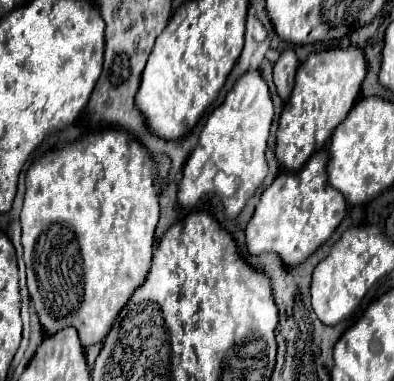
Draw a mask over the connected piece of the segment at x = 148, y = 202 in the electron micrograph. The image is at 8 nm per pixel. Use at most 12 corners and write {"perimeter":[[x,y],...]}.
{"perimeter":[[124,130],[26,172],[30,300],[102,342],[144,282],[158,166]]}

